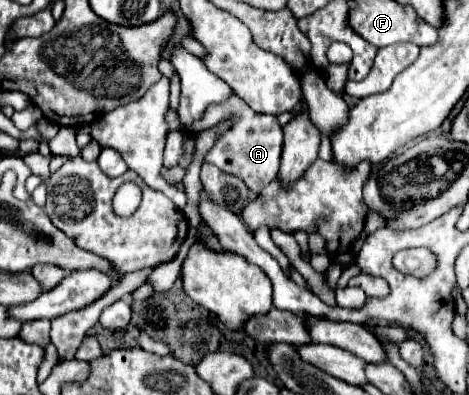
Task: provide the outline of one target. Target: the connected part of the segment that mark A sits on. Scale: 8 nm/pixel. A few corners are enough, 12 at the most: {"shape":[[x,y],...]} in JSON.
{"shape":[[236,94],[184,128],[188,170],[198,134],[230,120],[204,162],[250,192],[280,166],[282,126]]}

